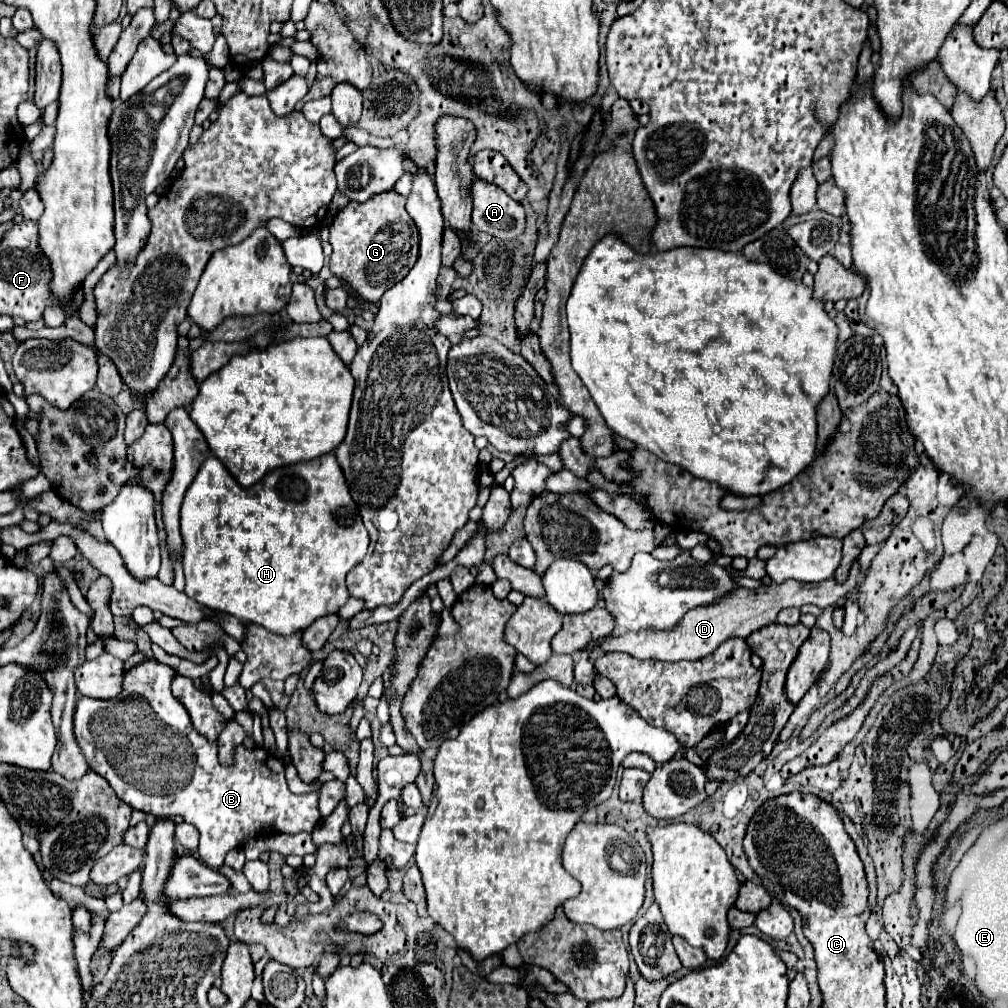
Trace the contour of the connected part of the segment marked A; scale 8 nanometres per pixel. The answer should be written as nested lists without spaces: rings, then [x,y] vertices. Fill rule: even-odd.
[[[473,179],[473,229],[497,239],[517,239],[525,231],[525,209],[493,183]]]

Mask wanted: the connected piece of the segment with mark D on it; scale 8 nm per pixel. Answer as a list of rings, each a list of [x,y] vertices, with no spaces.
[[[855,561],[851,567],[849,579],[843,585],[837,585],[835,579],[827,579],[825,583],[801,583],[801,581],[791,579],[781,585],[773,583],[769,587],[759,587],[759,589],[739,587],[711,607],[695,607],[693,611],[689,611],[685,615],[681,625],[677,625],[671,631],[639,631],[639,633],[629,631],[619,637],[609,637],[591,651],[589,661],[595,663],[597,655],[603,655],[603,653],[627,653],[627,655],[633,655],[635,659],[659,659],[659,661],[689,659],[689,661],[695,661],[695,659],[701,659],[701,657],[713,653],[721,643],[725,643],[725,639],[731,639],[731,637],[747,639],[753,631],[765,627],[767,623],[773,623],[781,609],[801,607],[807,603],[813,603],[821,609],[835,605],[839,599],[845,597],[845,593],[849,593],[857,585],[857,579],[859,579],[859,565]]]

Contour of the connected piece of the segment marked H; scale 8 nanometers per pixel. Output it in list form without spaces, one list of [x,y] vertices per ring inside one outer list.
[[[333,453],[317,457],[317,459],[309,461],[309,463],[297,463],[297,465],[291,465],[291,467],[275,469],[275,471],[267,473],[263,481],[251,485],[249,489],[241,487],[233,479],[233,475],[229,475],[225,465],[217,457],[211,455],[201,465],[201,469],[197,471],[193,483],[189,485],[189,489],[185,493],[183,507],[181,507],[181,537],[183,537],[185,595],[189,595],[191,599],[195,599],[199,605],[203,605],[207,609],[217,609],[217,611],[229,613],[229,615],[241,619],[243,623],[257,623],[257,625],[261,625],[267,631],[277,633],[277,635],[293,635],[297,631],[305,631],[317,619],[337,613],[345,605],[345,601],[349,599],[349,593],[347,593],[347,587],[345,587],[345,577],[355,565],[359,565],[363,561],[363,557],[367,553],[367,547],[369,547],[367,529],[365,529],[365,525],[361,521],[357,505],[353,503],[353,499],[349,495],[349,487],[345,483],[345,477],[343,477],[341,467],[339,467]]]

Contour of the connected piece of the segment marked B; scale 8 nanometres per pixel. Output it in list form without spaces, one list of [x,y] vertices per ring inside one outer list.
[[[155,659],[141,661],[139,665],[125,671],[121,695],[117,699],[91,699],[81,697],[75,707],[75,737],[87,759],[89,769],[107,779],[115,789],[117,797],[129,807],[153,815],[155,819],[171,819],[181,815],[185,823],[199,831],[199,855],[205,865],[219,867],[227,851],[241,849],[249,837],[259,833],[313,833],[315,825],[321,823],[317,807],[319,793],[293,795],[285,781],[285,765],[267,753],[263,747],[247,749],[243,743],[235,749],[231,765],[221,765],[217,743],[209,743],[193,727],[189,713],[183,703],[171,693],[171,681],[177,671]]]

